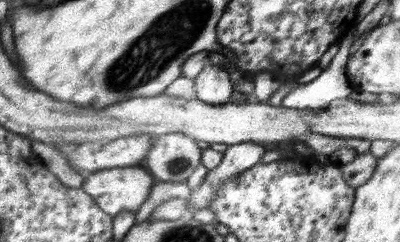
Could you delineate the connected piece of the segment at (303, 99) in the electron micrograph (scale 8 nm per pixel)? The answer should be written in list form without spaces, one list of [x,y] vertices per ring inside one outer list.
[[[355,27],[340,40],[340,48],[330,65],[312,81],[294,87],[280,105],[296,111],[321,111],[348,98],[353,90],[346,77],[346,64],[354,35]]]

